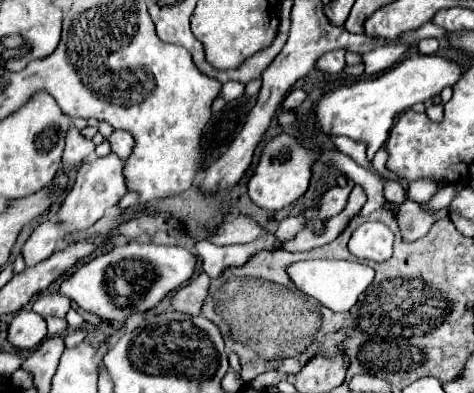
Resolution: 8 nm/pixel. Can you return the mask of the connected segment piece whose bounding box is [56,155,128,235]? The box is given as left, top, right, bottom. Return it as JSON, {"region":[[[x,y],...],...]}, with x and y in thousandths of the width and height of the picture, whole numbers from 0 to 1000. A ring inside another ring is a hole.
{"region":[[[228,394],[228,399],[215,399],[215,405],[194,405],[194,410],[181,410],[169,430],[165,430],[165,450],[160,450],[160,466],[152,471],[152,481],[139,491],[122,542],[118,542],[118,557],[127,567],[127,578],[152,598],[160,588],[177,588],[186,578],[194,578],[207,557],[215,557],[245,517],[249,506],[270,486],[266,471],[262,471],[262,445],[257,445],[257,430],[262,430],[262,410],[253,410],[245,394]]]}

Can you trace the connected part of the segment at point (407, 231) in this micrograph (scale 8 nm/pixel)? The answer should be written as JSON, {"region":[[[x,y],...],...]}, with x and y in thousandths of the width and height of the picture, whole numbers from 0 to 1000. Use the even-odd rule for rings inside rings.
{"region":[[[857,511],[857,517],[848,517],[848,527],[835,547],[835,562],[840,562],[840,578],[848,588],[848,608],[852,613],[878,613],[907,588],[916,562],[924,562],[928,552],[941,552],[941,547],[945,547],[941,532],[924,537],[920,547],[907,547],[907,542],[890,537],[882,527],[882,517]]]}

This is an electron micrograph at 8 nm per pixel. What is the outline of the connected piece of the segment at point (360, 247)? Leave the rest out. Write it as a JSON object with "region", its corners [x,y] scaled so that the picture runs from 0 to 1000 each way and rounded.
{"region":[[[802,562],[764,567],[738,603],[734,634],[743,649],[776,664],[814,664],[827,654],[827,588]]]}

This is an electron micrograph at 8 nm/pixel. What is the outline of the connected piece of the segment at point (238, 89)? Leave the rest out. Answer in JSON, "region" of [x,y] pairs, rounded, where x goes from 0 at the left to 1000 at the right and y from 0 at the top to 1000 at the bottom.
{"region":[[[485,206],[485,211],[477,211],[477,216],[468,221],[468,242],[473,242],[477,257],[494,257],[494,252],[502,252],[511,237],[515,237],[515,216],[511,216],[506,206],[502,206],[502,211]]]}

